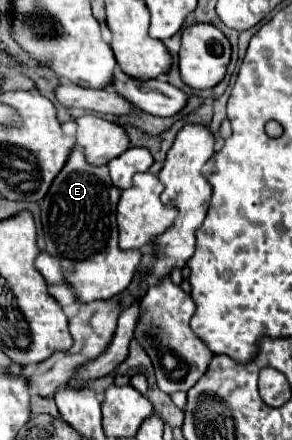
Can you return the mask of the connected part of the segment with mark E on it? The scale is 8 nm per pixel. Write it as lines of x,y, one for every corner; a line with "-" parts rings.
75,146
67,164
41,200
41,224
47,242
45,250
61,262
67,282
81,302
111,298
123,292
141,264
141,250
119,248
115,220
119,194
119,188
115,188
109,178
109,168
89,164
83,148

